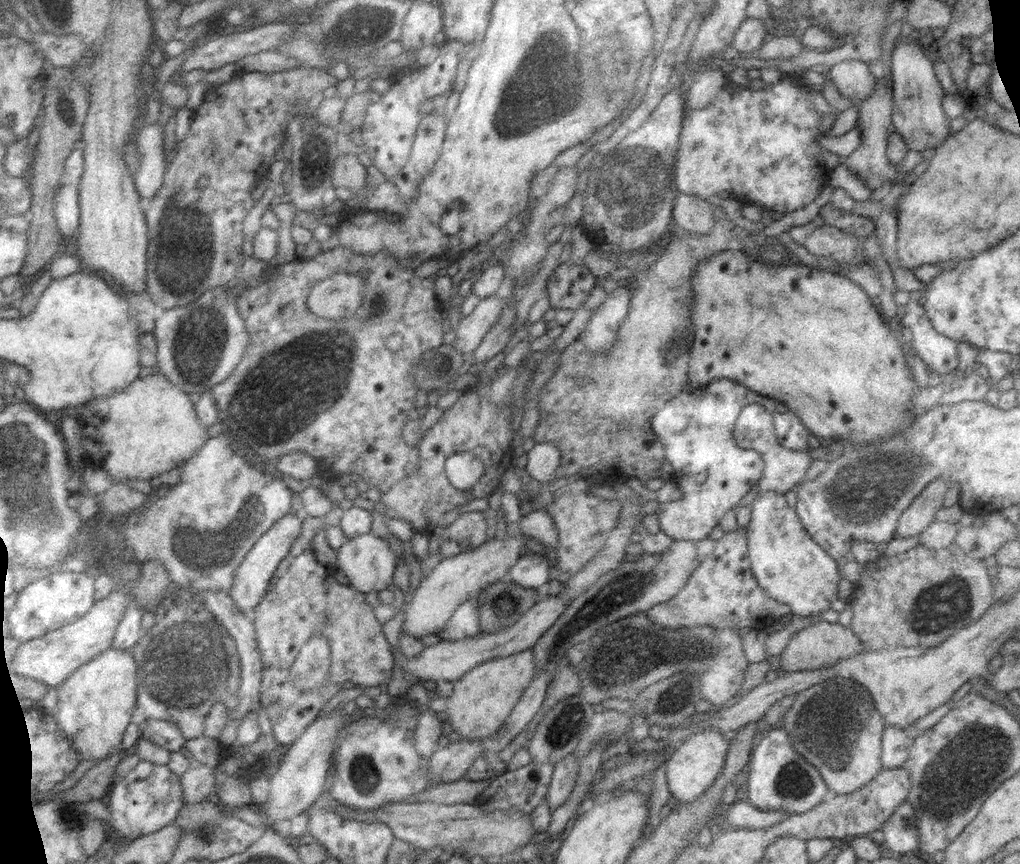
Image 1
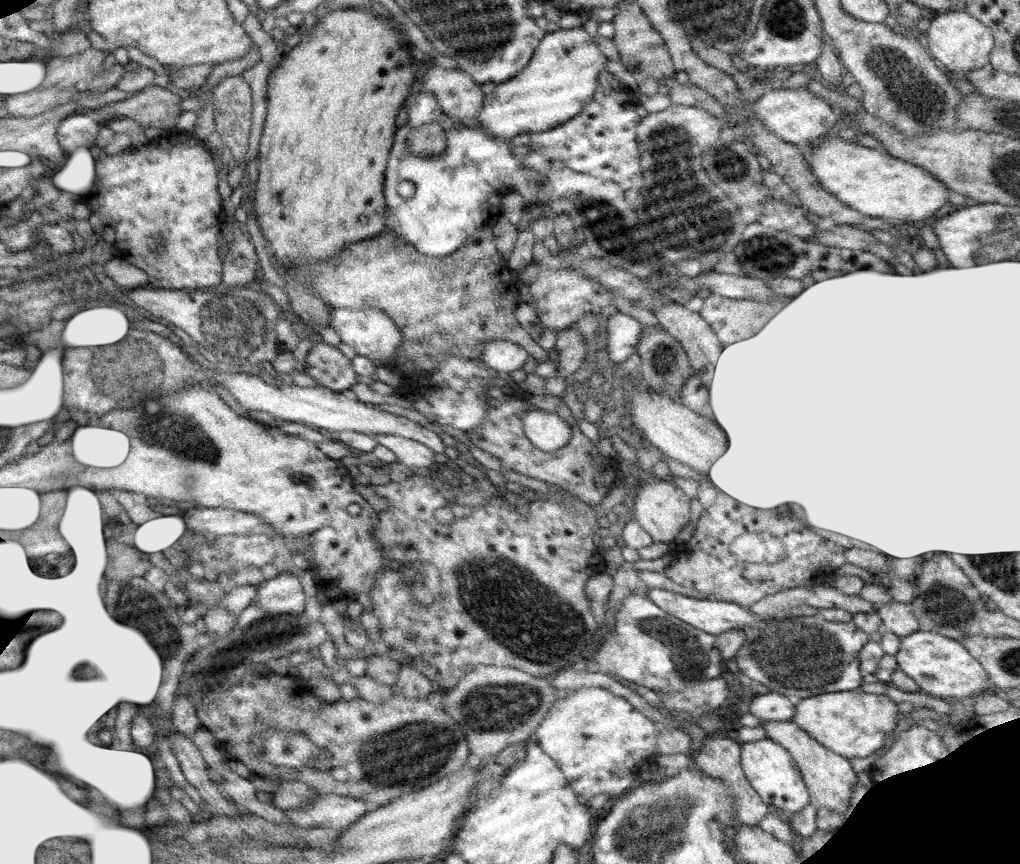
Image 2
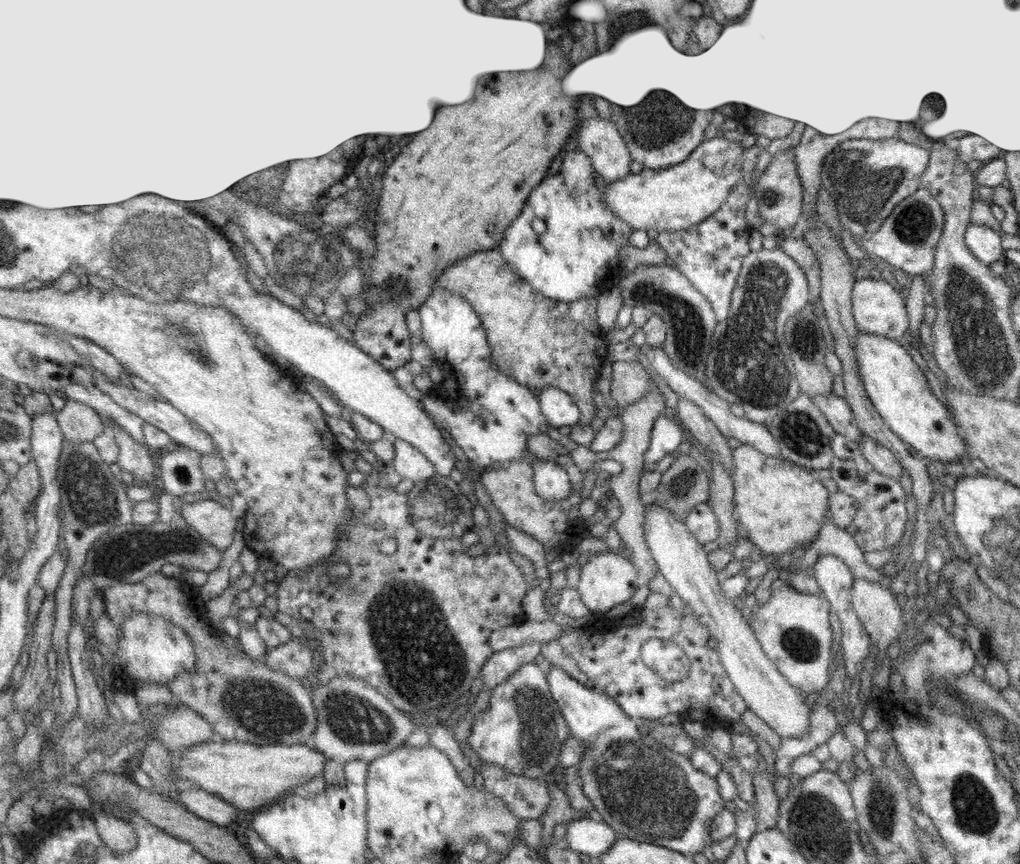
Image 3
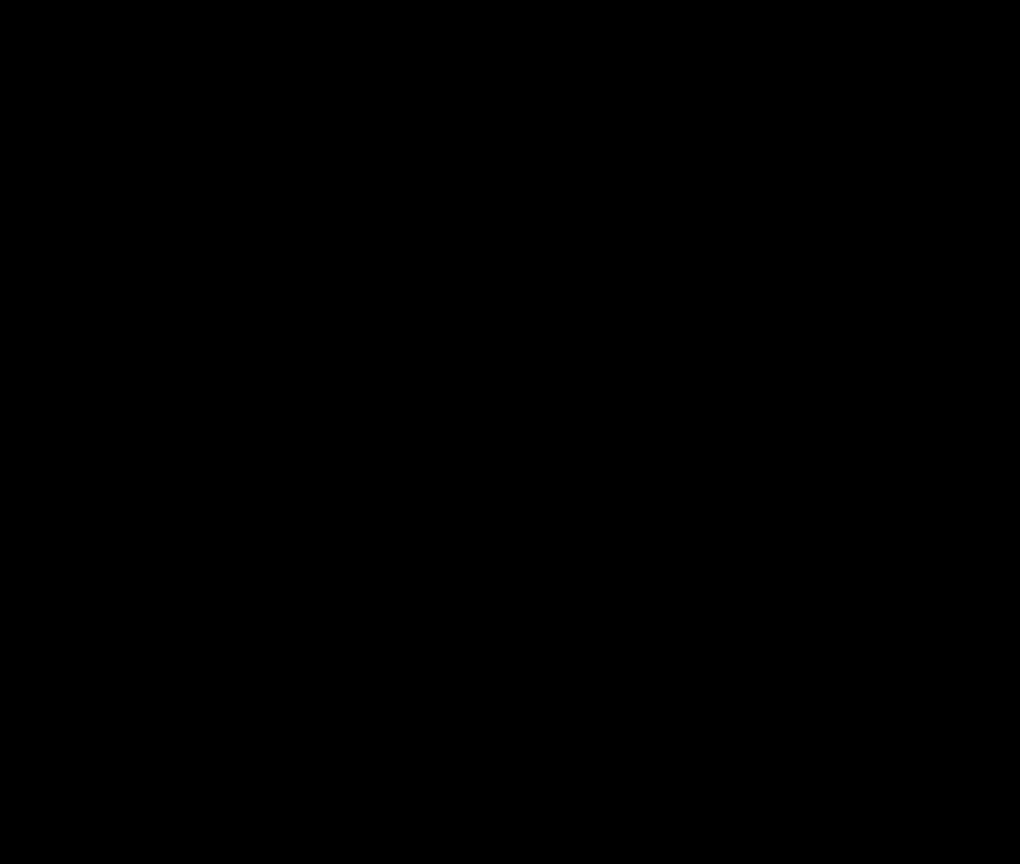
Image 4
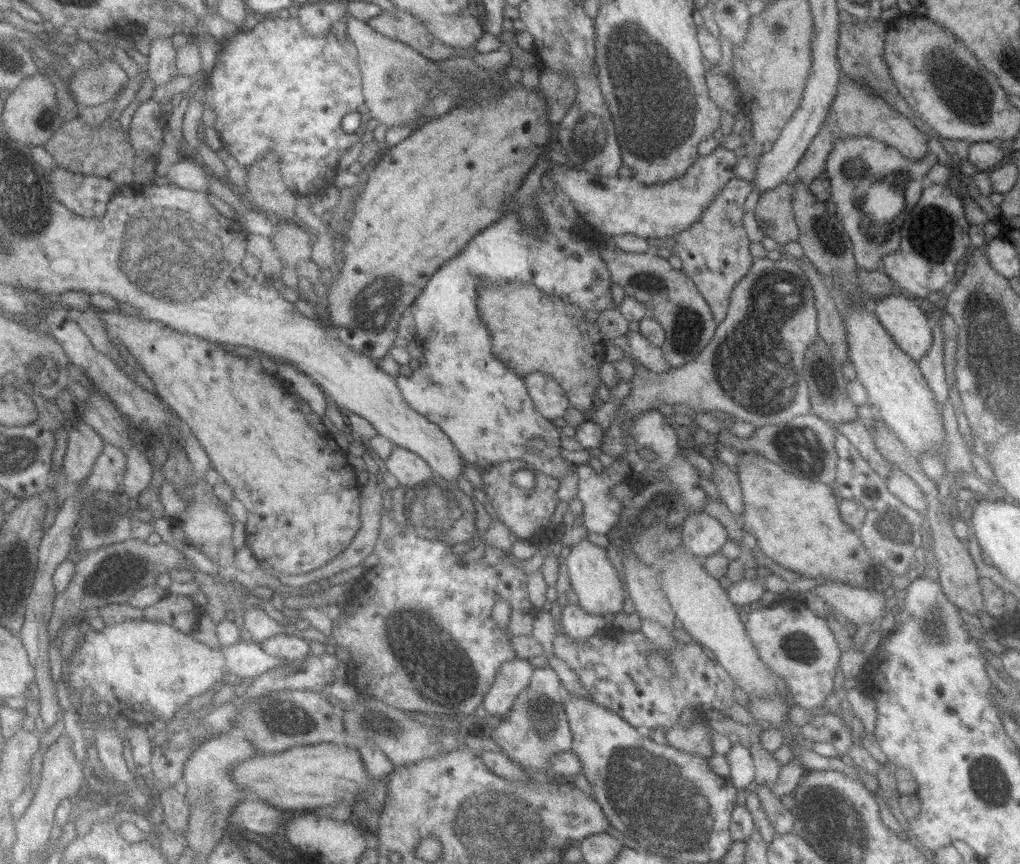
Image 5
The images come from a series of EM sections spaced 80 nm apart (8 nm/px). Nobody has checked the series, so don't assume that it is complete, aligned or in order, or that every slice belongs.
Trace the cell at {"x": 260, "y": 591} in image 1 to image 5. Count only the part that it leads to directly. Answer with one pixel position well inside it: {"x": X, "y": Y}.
{"x": 669, "y": 802}

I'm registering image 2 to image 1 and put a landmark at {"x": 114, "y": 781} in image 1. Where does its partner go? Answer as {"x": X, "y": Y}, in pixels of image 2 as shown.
{"x": 922, "y": 694}

